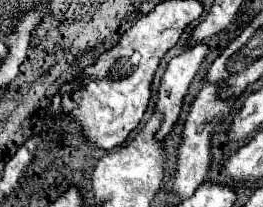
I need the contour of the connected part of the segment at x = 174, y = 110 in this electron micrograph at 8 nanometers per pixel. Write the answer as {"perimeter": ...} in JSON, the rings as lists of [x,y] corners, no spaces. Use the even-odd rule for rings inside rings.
{"perimeter":[[[197,43],[193,49],[187,49],[179,57],[171,59],[171,63],[167,65],[159,87],[159,103],[155,107],[161,115],[165,115],[165,121],[157,131],[159,139],[167,137],[175,129],[189,85],[209,53],[211,47],[207,43]]]}

